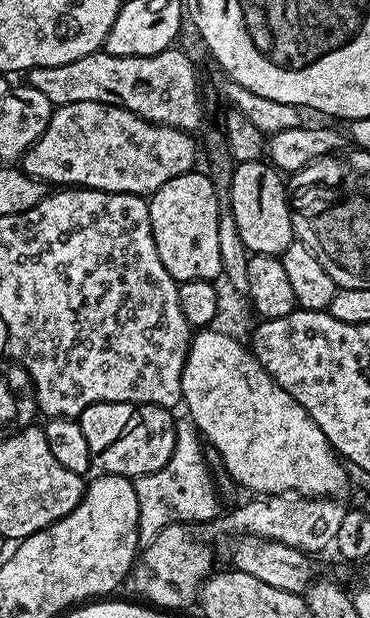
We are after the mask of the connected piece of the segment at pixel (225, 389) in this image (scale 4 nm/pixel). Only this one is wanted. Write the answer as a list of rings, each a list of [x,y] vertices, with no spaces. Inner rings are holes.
[[[203,329],[191,340],[181,379],[182,406],[195,422],[206,442],[223,458],[223,467],[243,487],[259,497],[294,493],[308,497],[339,497],[349,484],[349,471],[344,460],[336,455],[325,433],[305,413],[273,377],[255,360],[255,356],[240,340],[212,329]]]

